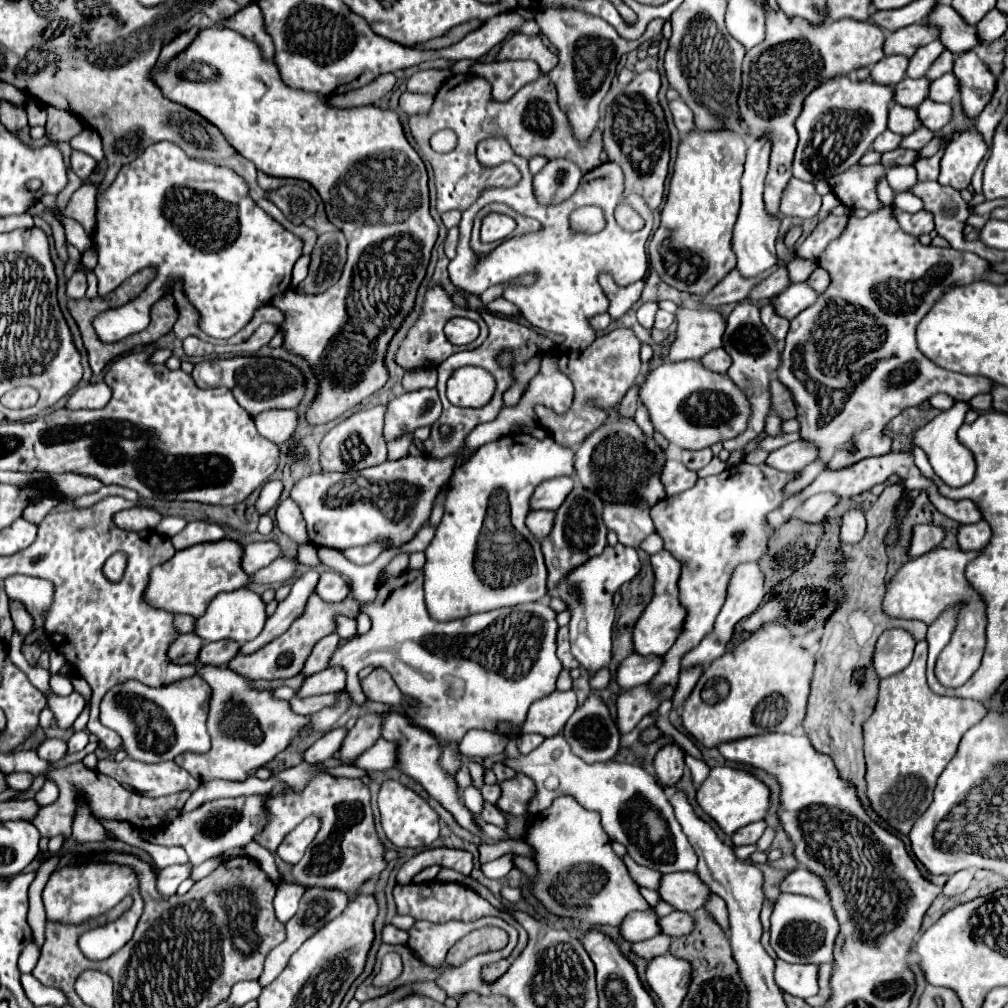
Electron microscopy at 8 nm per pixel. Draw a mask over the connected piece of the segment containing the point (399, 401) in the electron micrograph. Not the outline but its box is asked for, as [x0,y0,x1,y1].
[384,388,442,440]

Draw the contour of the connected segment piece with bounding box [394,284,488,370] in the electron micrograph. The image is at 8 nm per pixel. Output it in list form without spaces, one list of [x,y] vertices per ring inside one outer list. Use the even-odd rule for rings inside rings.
[[[436,284],[436,286],[430,286],[430,288],[426,290],[426,294],[424,294],[424,304],[422,304],[422,314],[420,314],[418,320],[412,324],[412,328],[410,328],[408,334],[406,334],[406,338],[400,342],[400,346],[398,346],[396,354],[394,354],[394,362],[396,362],[398,366],[402,366],[404,370],[436,368],[436,366],[442,364],[448,356],[452,356],[452,354],[456,354],[456,352],[460,352],[460,350],[470,350],[470,348],[474,350],[474,348],[478,348],[478,346],[486,340],[486,336],[488,336],[488,326],[486,326],[486,322],[482,320],[482,316],[480,316],[476,310],[456,308],[456,306],[452,304],[450,296],[446,294],[446,290],[444,290],[440,284]],[[454,316],[470,318],[470,320],[474,320],[474,322],[480,326],[480,336],[478,336],[472,344],[454,346],[454,344],[450,344],[450,342],[446,340],[442,328],[444,328],[444,324],[446,324],[450,318],[454,318]]]

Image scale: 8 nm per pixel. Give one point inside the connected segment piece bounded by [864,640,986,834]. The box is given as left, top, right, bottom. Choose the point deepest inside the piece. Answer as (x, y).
(913, 733)

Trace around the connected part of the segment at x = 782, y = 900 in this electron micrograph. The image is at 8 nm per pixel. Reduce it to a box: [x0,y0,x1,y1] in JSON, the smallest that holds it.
[770,894,840,964]

